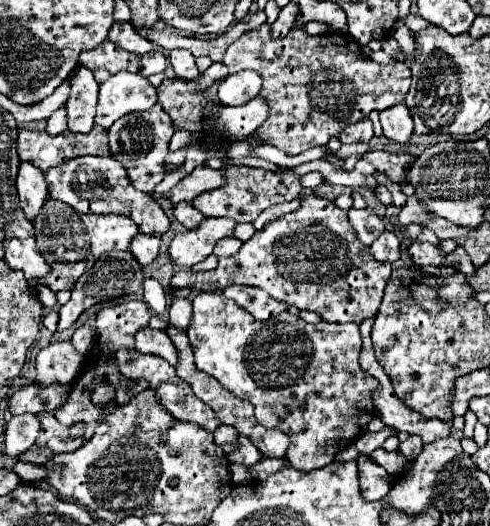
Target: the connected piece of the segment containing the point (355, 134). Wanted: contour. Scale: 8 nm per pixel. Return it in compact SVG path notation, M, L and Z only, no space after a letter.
M361 119L355 125L349 125L343 129L343 133L339 135L339 139L343 143L353 143L353 141L369 141L373 137L373 125L371 119Z

